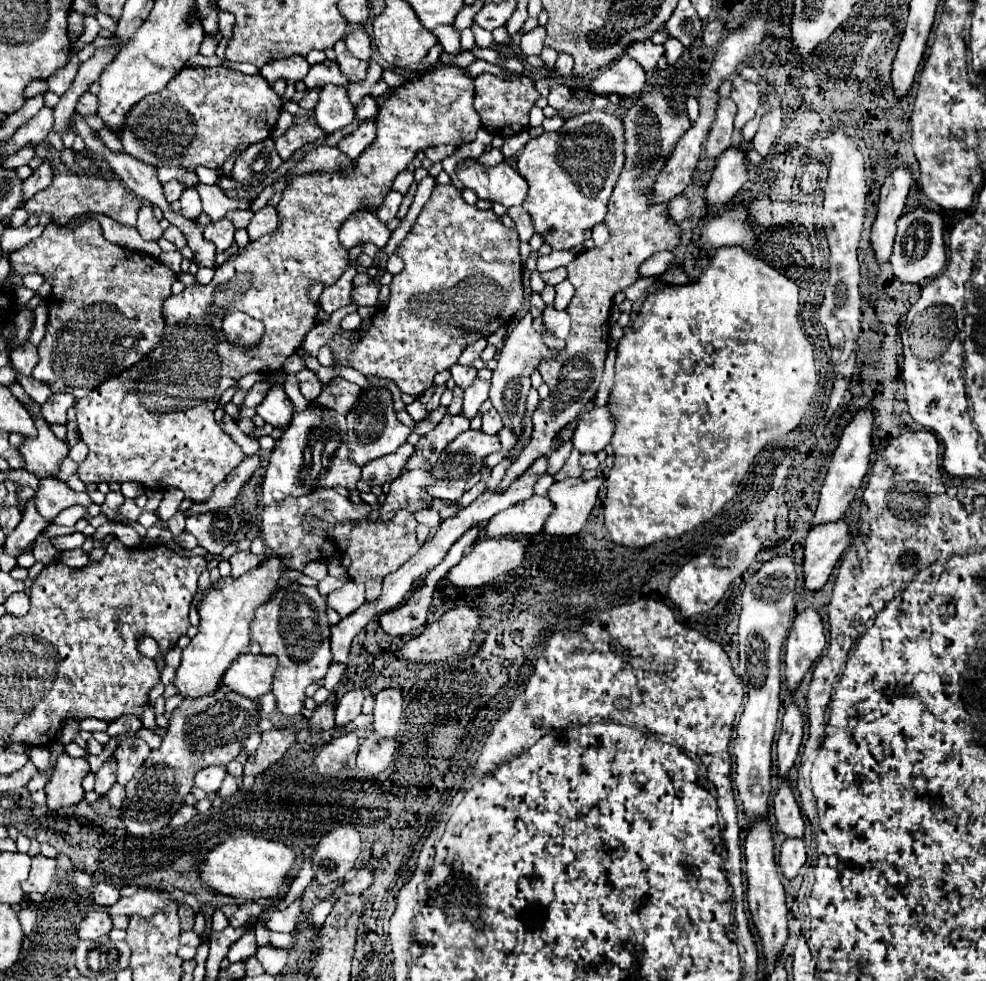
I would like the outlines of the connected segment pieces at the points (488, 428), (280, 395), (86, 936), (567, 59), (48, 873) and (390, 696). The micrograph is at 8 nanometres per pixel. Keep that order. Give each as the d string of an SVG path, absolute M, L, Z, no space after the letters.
M490 408L486 414L482 414L482 430L488 432L488 434L498 434L502 430L502 416Z
M274 386L272 392L268 392L268 396L264 398L262 404L256 406L258 416L262 416L268 424L272 424L274 428L284 430L294 414L294 406L290 402L290 398L286 396L282 386Z
M92 910L84 916L84 920L80 922L78 928L78 936L82 940L98 940L102 936L106 936L112 930L112 920L110 914L106 914L104 910Z
M560 52L558 54L558 58L556 58L556 66L554 66L554 70L556 70L556 74L558 76L568 76L570 72L572 72L572 56L568 56L566 52Z
M38 854L32 858L32 868L30 868L30 876L28 880L22 884L22 890L26 894L32 892L40 892L46 894L50 888L50 882L56 874L56 858L48 858L44 854Z
M396 688L380 690L374 696L374 730L384 736L396 736L402 722L402 692Z

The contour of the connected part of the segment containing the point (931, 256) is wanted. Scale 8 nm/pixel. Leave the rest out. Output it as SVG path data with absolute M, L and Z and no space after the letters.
M916 206L910 212L904 212L896 224L898 224L898 232L896 232L894 250L890 256L890 264L892 264L894 274L902 282L916 282L916 284L920 284L928 278L936 278L946 264L942 216L928 206Z

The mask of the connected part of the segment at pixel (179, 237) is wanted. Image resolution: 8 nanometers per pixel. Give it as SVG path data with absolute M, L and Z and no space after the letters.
M170 226L168 230L164 230L164 238L170 240L178 250L182 250L188 242L186 242L186 236L176 228L176 226Z

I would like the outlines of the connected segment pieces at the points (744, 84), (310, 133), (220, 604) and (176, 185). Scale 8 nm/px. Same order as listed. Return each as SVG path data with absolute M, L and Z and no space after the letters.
M736 74L732 78L732 100L738 106L738 112L734 118L734 128L742 130L742 126L754 118L756 108L760 106L758 84L752 84L752 82L748 82Z
M298 122L292 128L286 130L284 136L280 136L276 140L276 150L280 154L280 158L286 162L292 158L292 154L300 148L304 148L306 144L314 144L318 138L326 136L318 124L310 124L310 122Z
M272 556L258 564L256 568L248 570L240 578L226 576L220 578L220 582L214 586L210 584L204 592L198 612L200 612L200 626L198 634L190 640L190 644L182 650L182 662L176 668L174 686L178 688L178 694L184 696L184 700L196 700L200 696L214 694L218 690L218 684L222 680L222 674L230 668L230 664L248 650L250 646L250 626L254 612L264 606L270 596L278 588L278 580L288 570L284 558Z
M170 180L164 184L164 196L168 202L176 202L182 194L182 184L178 180Z

